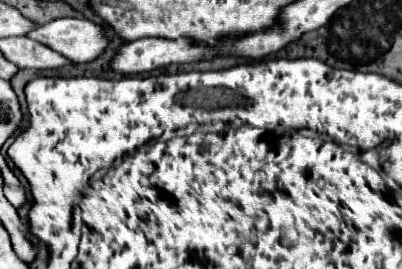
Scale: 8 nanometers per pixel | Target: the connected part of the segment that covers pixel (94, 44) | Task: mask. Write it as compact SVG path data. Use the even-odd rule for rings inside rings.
M59 18L35 28L27 36L57 50L75 64L97 60L109 44L105 28L87 18Z

